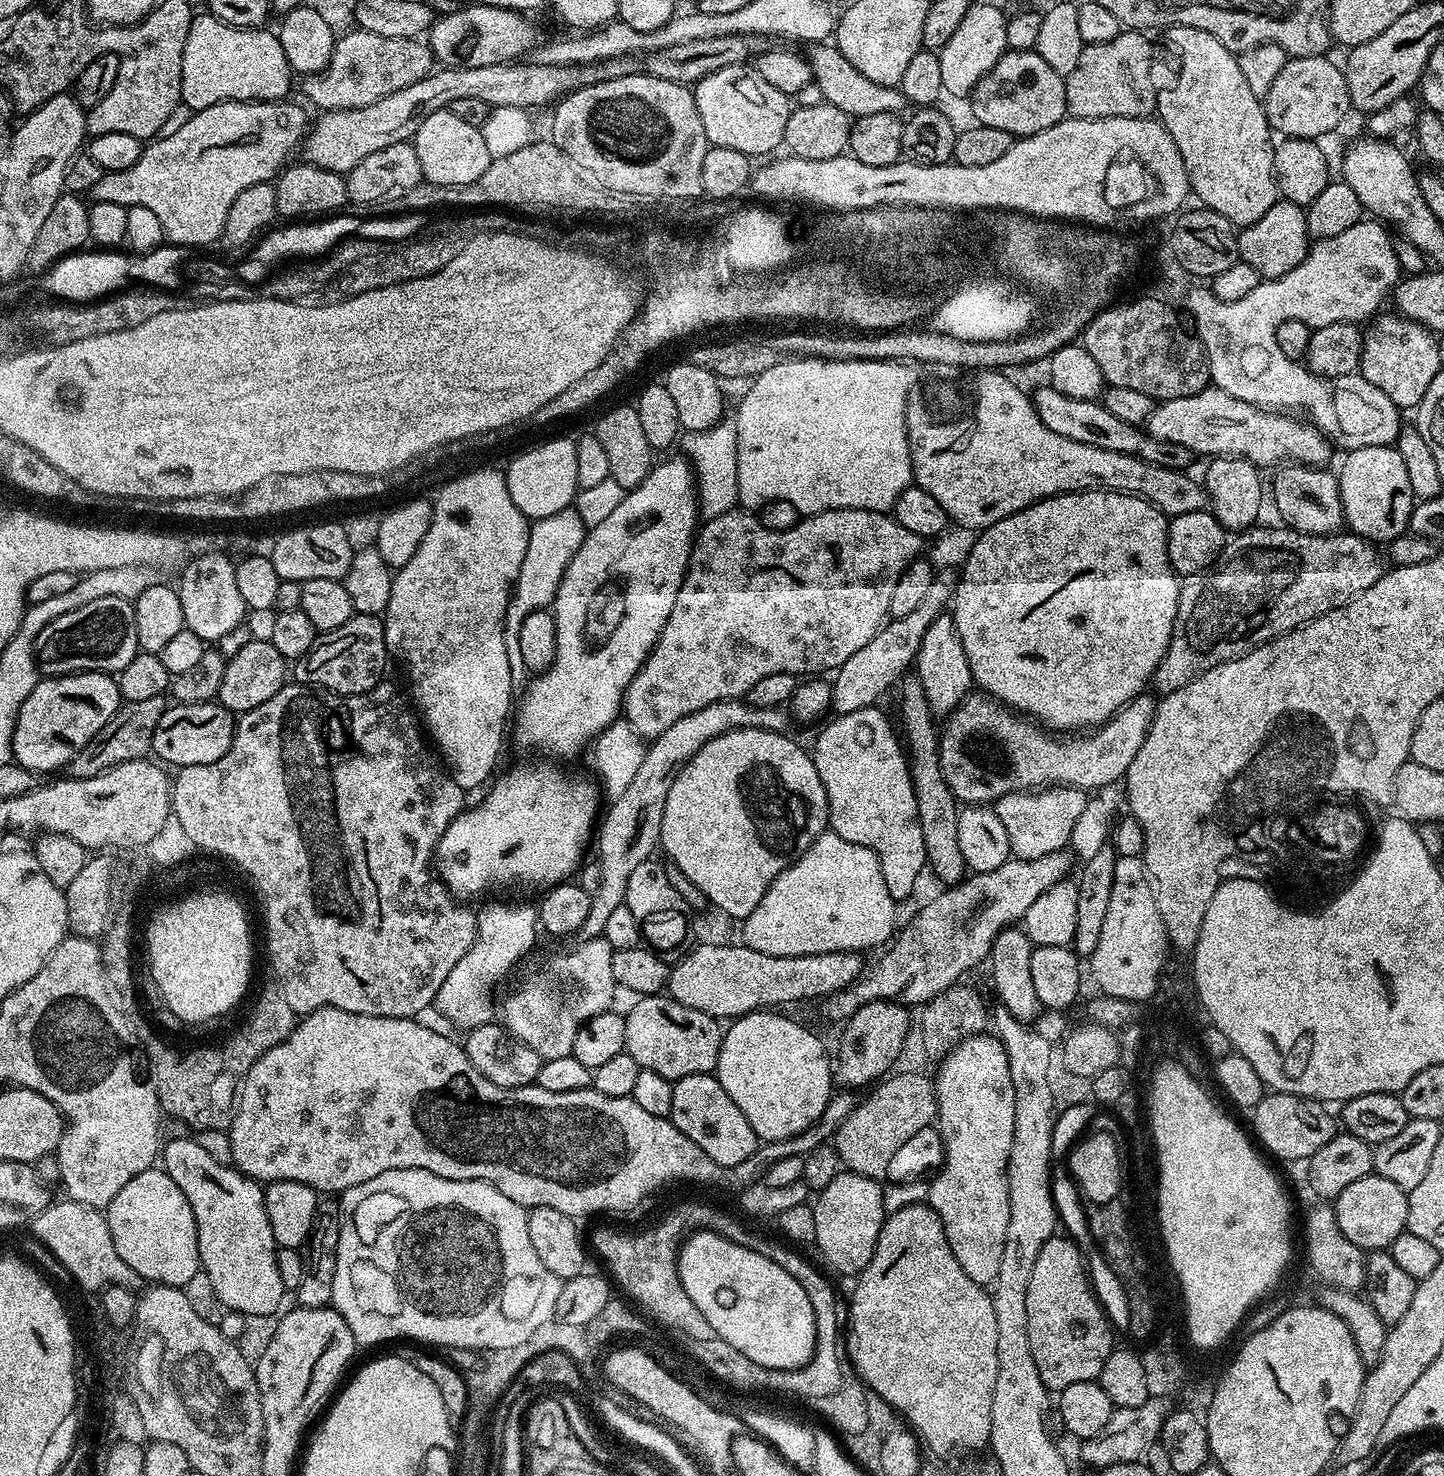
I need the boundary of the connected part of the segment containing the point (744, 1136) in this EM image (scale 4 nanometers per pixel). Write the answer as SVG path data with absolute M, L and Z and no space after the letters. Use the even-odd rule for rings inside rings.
M694 1074L672 1085L674 1090L674 1106L670 1117L672 1124L684 1135L700 1146L716 1163L722 1166L737 1166L756 1152L758 1137L746 1122L746 1114L738 1110L734 1098L722 1090L722 1086L712 1074Z

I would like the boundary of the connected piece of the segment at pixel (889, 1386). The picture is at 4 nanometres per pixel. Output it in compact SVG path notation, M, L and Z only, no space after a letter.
M917 1202L902 1206L902 1210L897 1212L887 1213L882 1230L878 1234L878 1246L874 1246L874 1258L870 1258L870 1262L855 1280L856 1289L852 1292L852 1340L856 1345L853 1346L852 1352L856 1355L855 1371L859 1379L908 1421L912 1431L922 1441L923 1447L927 1451L929 1448L936 1455L933 1457L964 1456L967 1452L980 1452L983 1448L985 1451L989 1447L990 1402L994 1394L994 1378L998 1378L998 1318L994 1314L989 1289L974 1282L974 1278L970 1278L966 1270L958 1266L958 1258L954 1258L954 1250L950 1250L942 1218L932 1209L932 1205Z

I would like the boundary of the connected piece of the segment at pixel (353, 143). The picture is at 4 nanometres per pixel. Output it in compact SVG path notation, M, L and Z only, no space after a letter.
M626 55L603 60L600 63L581 64L579 67L569 65L536 65L529 62L509 62L495 64L494 66L440 66L428 73L418 82L406 86L402 90L394 90L394 94L386 94L386 98L378 98L378 102L370 102L370 106L361 108L339 108L333 112L324 112L315 117L314 123L309 127L303 141L303 159L307 163L325 168L331 172L347 174L352 168L358 166L364 158L384 150L396 143L411 141L416 135L418 126L430 118L430 114L451 109L453 102L458 98L482 98L493 109L498 107L518 107L527 110L540 108L543 104L551 105L568 95L569 92L585 85L606 82L623 76L635 76L641 71L640 64L635 55Z

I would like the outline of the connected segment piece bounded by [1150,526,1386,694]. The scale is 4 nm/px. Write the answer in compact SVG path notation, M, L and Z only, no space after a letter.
M1253 526L1247 530L1241 530L1231 537L1225 543L1224 549L1216 555L1215 562L1204 571L1187 577L1180 586L1180 598L1176 601L1176 621L1172 627L1172 637L1168 643L1166 654L1162 662L1156 667L1156 673L1152 675L1150 684L1157 693L1167 694L1178 690L1183 684L1188 684L1194 678L1198 678L1206 670L1218 666L1227 660L1233 660L1235 656L1243 656L1245 652L1257 648L1260 644L1267 644L1270 640L1275 640L1277 636L1284 635L1285 632L1291 632L1293 628L1299 628L1302 624L1308 624L1314 618L1318 618L1323 612L1334 610L1346 602L1353 600L1362 590L1368 590L1378 578L1384 575L1386 571L1386 560L1375 543L1370 540L1364 540L1361 536L1355 534L1331 534L1331 535L1312 535L1310 533L1299 532L1292 527L1279 526L1280 528L1260 528Z

